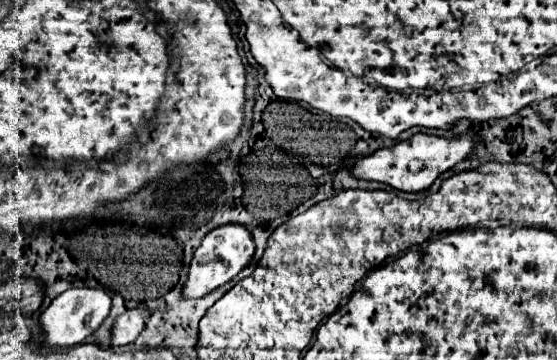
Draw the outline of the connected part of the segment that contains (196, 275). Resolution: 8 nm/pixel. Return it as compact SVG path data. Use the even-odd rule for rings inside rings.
M223 225L213 229L203 243L199 245L199 249L193 255L191 261L191 271L187 275L187 283L183 285L183 299L199 299L209 295L211 291L215 291L217 287L225 285L227 281L231 281L253 257L255 245L251 241L251 233L243 227L243 225Z

